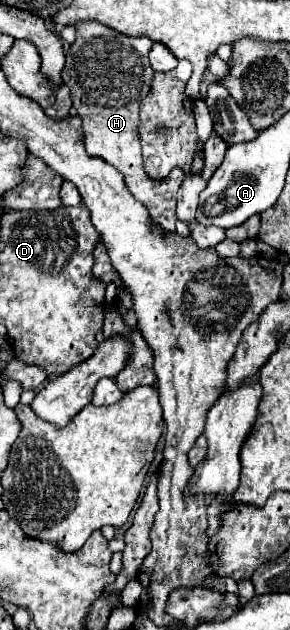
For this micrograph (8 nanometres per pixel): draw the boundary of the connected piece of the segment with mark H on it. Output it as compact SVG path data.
M97 22L77 24L77 40L67 52L61 80L69 86L73 108L77 108L77 114L83 120L87 154L99 156L107 164L115 166L123 174L129 192L149 208L151 218L165 228L165 232L175 232L177 190L183 184L185 174L174 168L165 179L159 182L151 180L143 170L141 144L137 140L137 108L147 96L153 80L153 68L147 58L151 44L153 42L145 36L121 36Z

